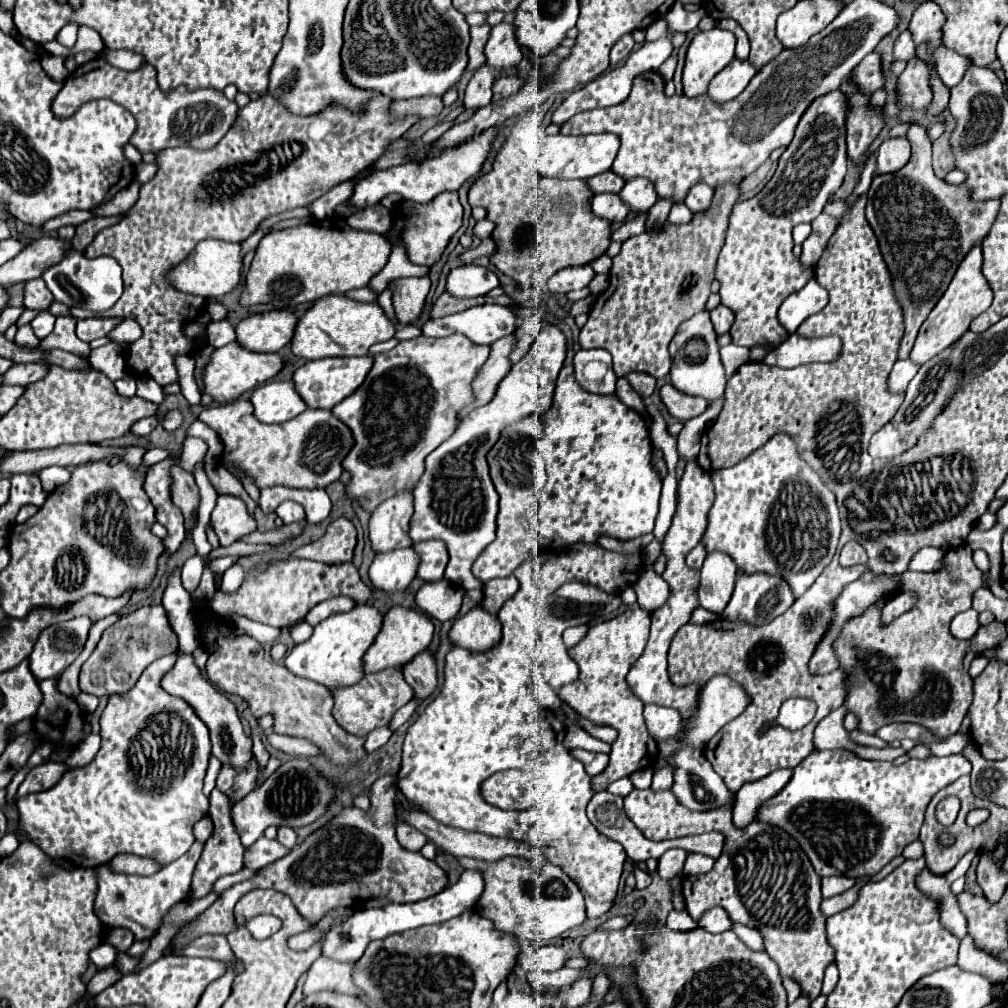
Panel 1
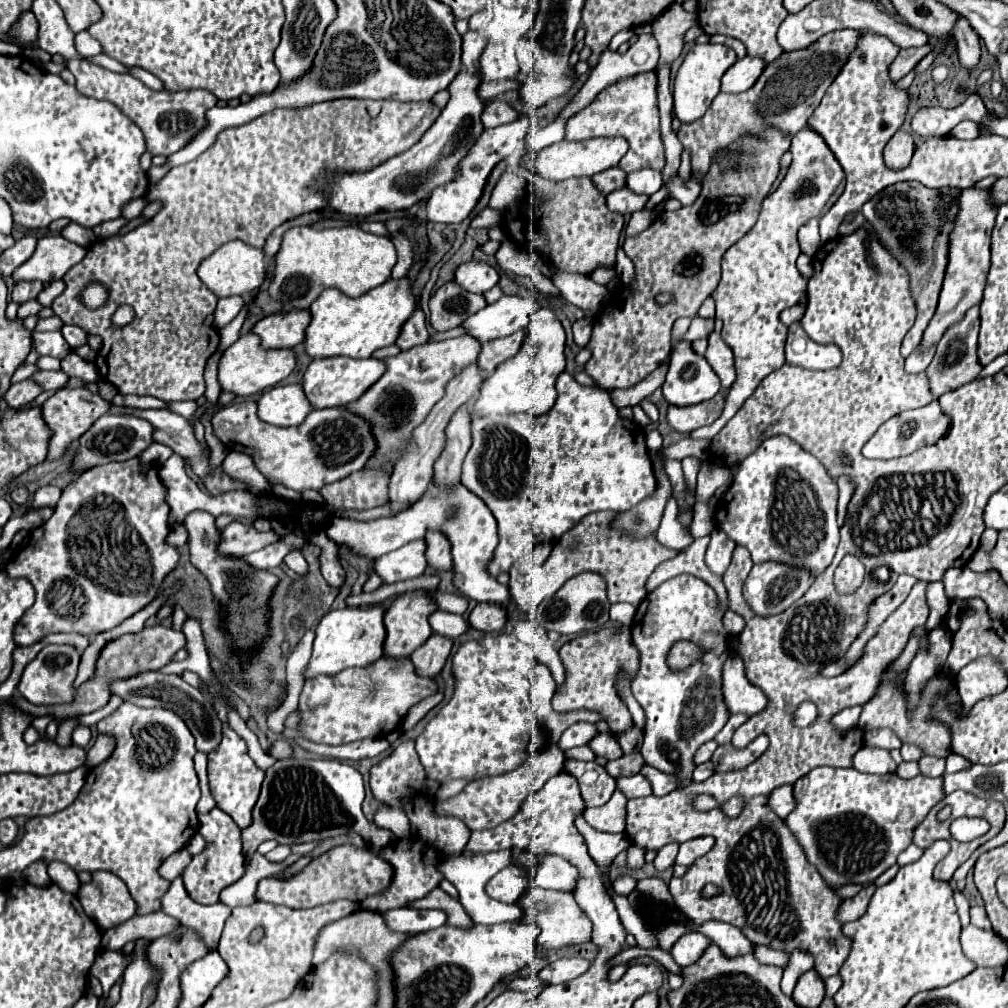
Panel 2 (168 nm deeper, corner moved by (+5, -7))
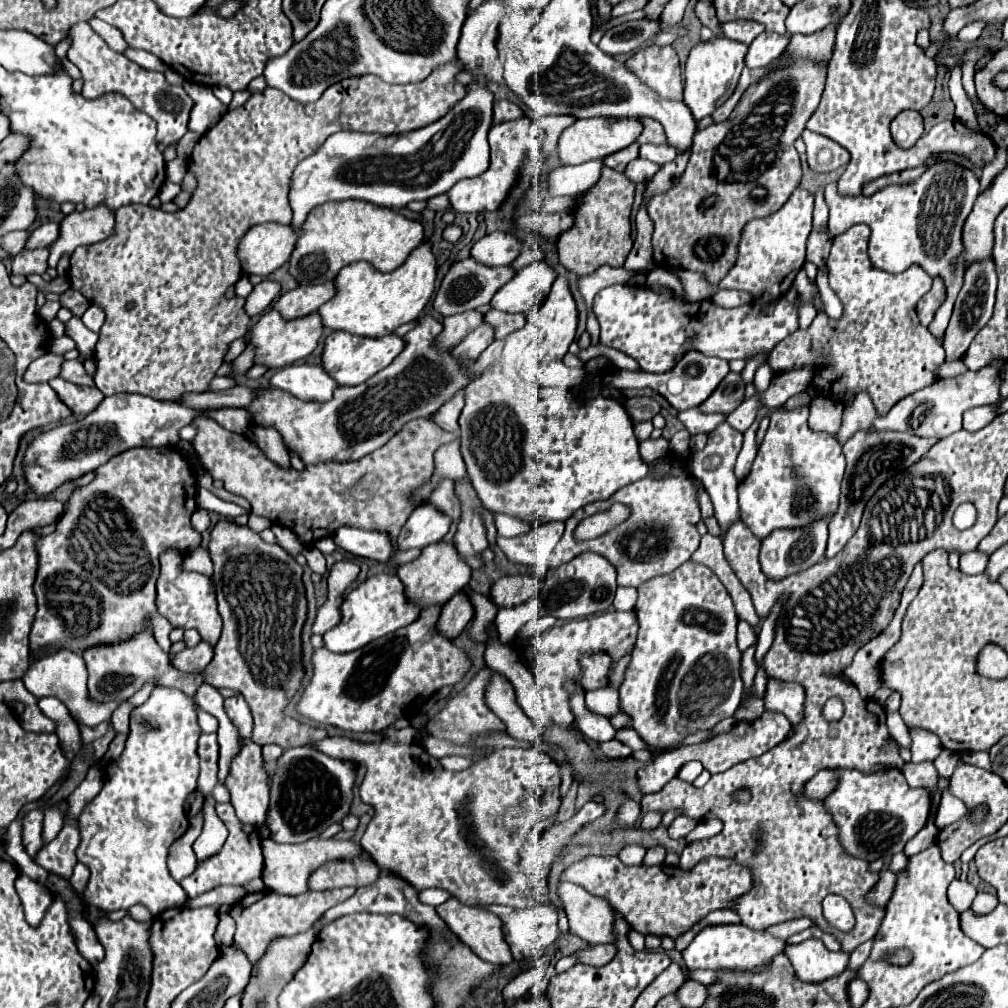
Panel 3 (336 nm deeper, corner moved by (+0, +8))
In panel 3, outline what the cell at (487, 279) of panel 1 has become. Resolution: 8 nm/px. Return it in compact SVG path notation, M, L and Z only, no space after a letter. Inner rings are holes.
M491 233L479 239L471 247L471 257L481 265L501 267L515 261L515 257L519 255L519 249L521 249L521 243L517 237L509 233Z

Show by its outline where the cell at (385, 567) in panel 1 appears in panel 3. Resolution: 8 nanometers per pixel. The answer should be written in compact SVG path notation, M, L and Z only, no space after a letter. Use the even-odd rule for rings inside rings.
M423 503L415 507L411 517L405 521L397 537L397 547L399 551L407 551L407 549L423 549L431 543L439 543L449 531L449 525L451 525L449 517L433 509L433 505Z

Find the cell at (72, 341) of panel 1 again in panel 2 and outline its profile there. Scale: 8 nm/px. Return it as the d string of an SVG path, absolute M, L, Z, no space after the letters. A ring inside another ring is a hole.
M58 316L40 318L38 324L36 324L36 330L38 330L38 332L44 332L44 330L60 330L60 328L62 328L62 322L58 320Z

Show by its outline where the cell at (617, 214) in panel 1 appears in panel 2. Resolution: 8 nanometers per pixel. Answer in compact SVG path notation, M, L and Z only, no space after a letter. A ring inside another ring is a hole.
M628 186L614 190L612 194L606 196L606 204L612 212L622 212L624 216L630 216L636 210L642 210L648 202L648 196L644 194L634 194Z

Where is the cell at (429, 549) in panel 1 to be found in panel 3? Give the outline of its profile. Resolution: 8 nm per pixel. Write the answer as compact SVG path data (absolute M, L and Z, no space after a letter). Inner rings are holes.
M445 479L445 481L441 481L437 487L435 487L435 491L433 491L433 495L431 495L431 505L435 507L435 509L439 509L441 513L445 513L447 517L451 517L453 521L457 521L459 517L461 517L461 509L459 509L459 499L457 499L457 495L455 495L455 491L453 491L453 481L451 479Z

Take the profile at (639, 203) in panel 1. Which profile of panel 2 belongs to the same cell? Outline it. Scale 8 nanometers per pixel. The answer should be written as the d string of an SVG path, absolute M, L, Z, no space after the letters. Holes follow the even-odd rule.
M652 168L634 170L634 172L628 174L626 184L628 184L628 188L632 192L652 196L654 192L658 192L658 188L662 188L662 172L660 170L652 170Z

